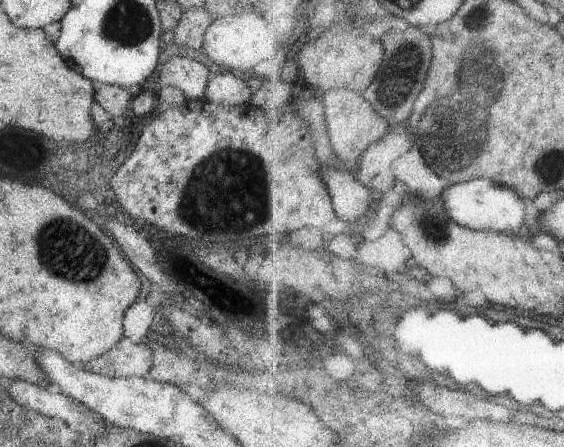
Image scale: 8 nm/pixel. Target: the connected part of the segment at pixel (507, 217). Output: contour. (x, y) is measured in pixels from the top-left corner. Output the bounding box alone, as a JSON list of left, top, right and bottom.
[440,180,525,233]

